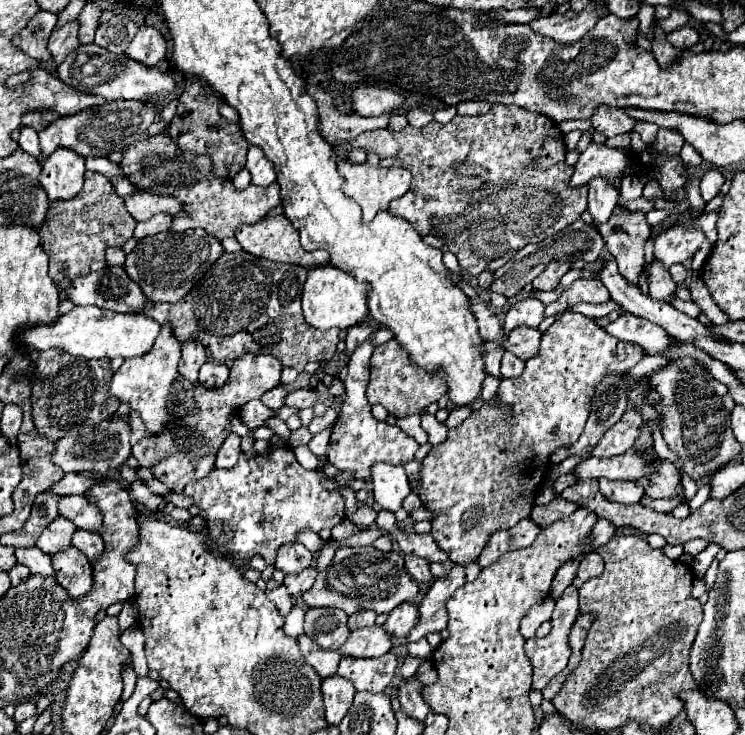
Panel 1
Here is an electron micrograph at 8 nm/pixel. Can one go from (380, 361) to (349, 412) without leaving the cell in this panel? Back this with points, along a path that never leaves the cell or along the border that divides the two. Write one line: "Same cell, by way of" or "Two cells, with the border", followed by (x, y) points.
Two cells, with the border (372, 405), (369, 404), (369, 401), (367, 400), (366, 391), (367, 386), (369, 385), (370, 378), (370, 359), (376, 347)

